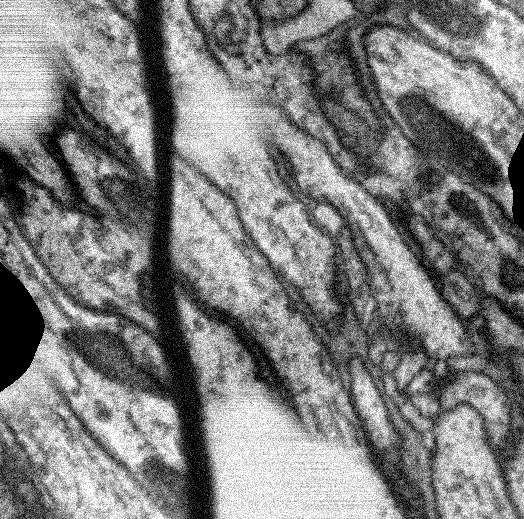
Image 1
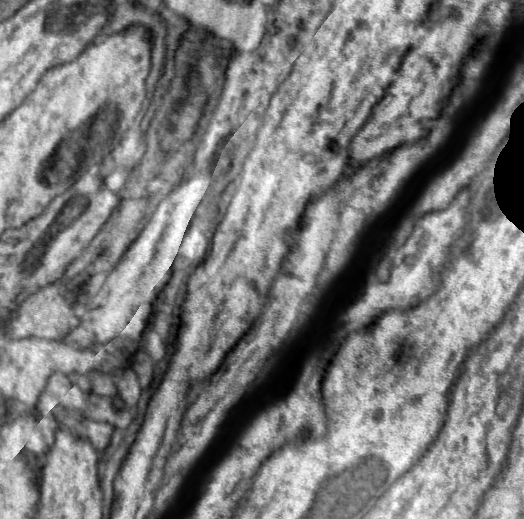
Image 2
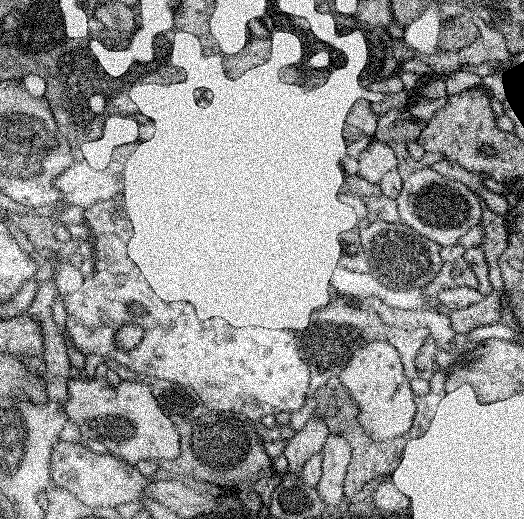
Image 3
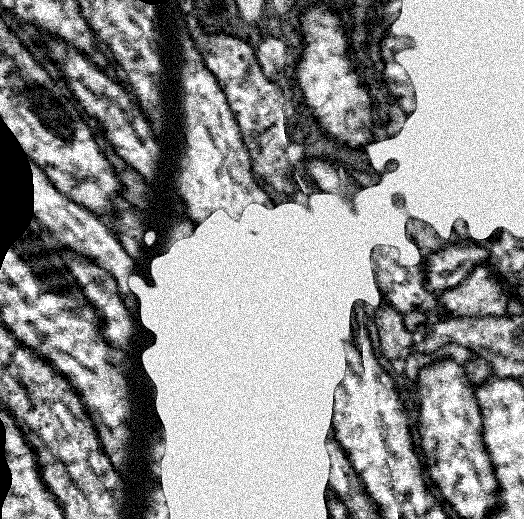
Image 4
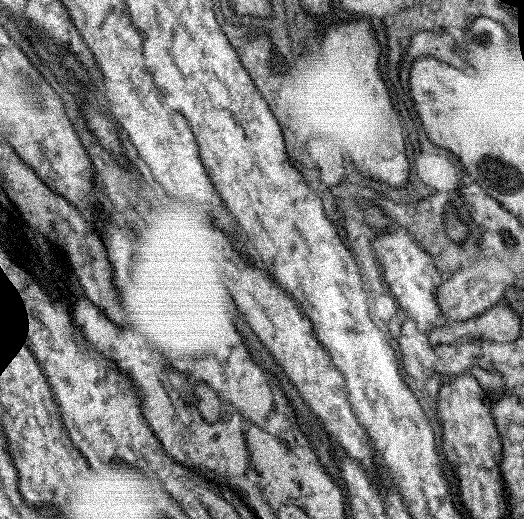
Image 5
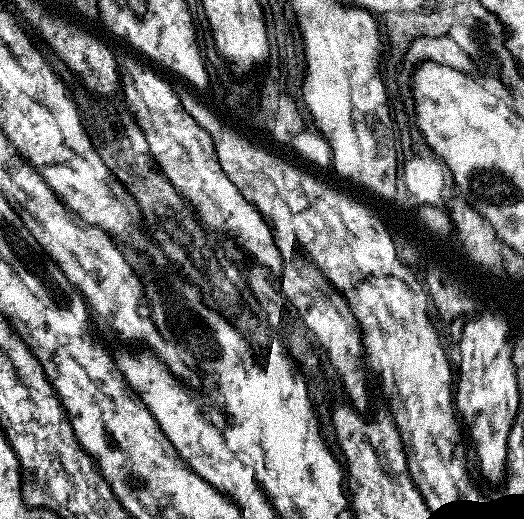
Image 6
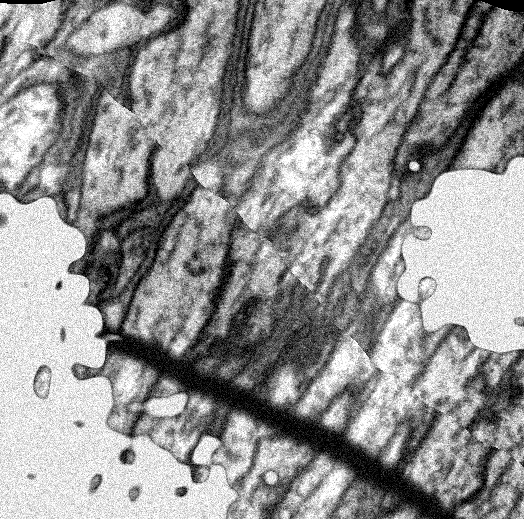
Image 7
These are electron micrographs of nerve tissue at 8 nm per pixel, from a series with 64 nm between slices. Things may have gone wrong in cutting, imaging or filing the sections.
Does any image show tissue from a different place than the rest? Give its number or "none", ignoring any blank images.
3

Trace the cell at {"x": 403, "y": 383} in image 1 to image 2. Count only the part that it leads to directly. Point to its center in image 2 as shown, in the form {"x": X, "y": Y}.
{"x": 101, "y": 383}

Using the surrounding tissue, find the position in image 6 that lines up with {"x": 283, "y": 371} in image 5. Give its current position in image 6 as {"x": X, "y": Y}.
{"x": 304, "y": 324}

